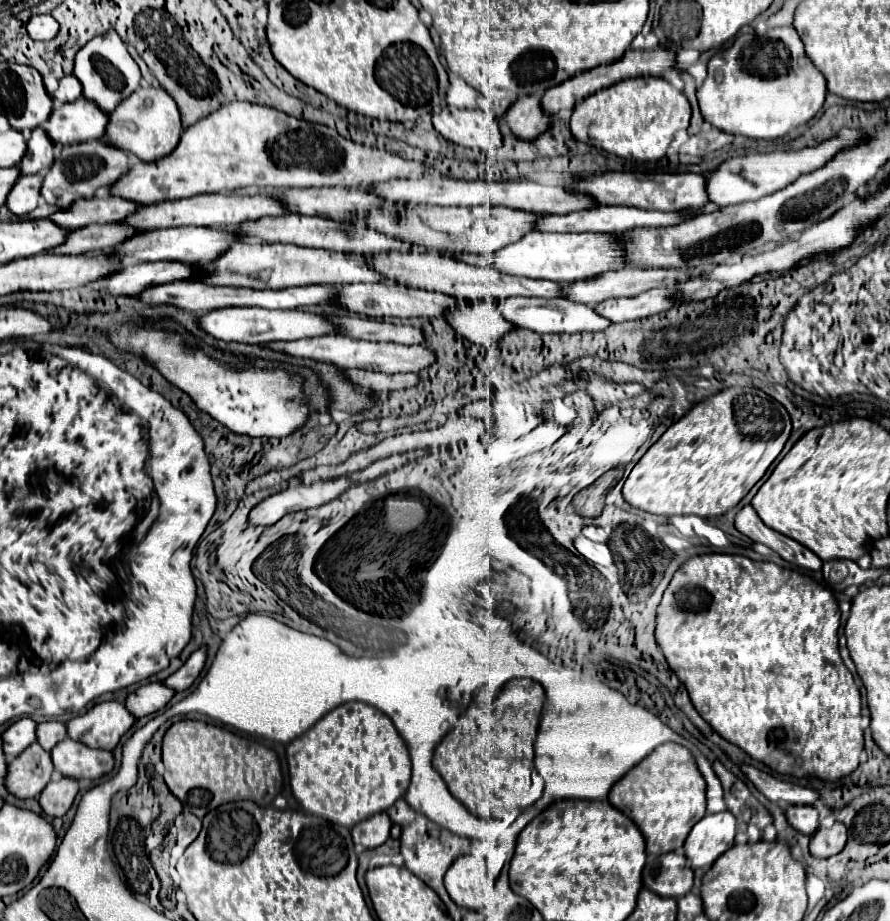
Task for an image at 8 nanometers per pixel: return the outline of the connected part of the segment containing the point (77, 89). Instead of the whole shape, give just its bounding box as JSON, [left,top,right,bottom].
[53,75,81,103]

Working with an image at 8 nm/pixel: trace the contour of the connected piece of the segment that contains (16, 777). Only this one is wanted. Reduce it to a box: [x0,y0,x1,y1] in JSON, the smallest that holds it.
[3,743,53,799]

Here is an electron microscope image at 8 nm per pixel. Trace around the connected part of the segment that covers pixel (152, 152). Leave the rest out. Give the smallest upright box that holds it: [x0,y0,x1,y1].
[105,87,183,163]

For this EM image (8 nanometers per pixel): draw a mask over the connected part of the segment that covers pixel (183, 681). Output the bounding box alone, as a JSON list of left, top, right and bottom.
[163,647,205,691]

